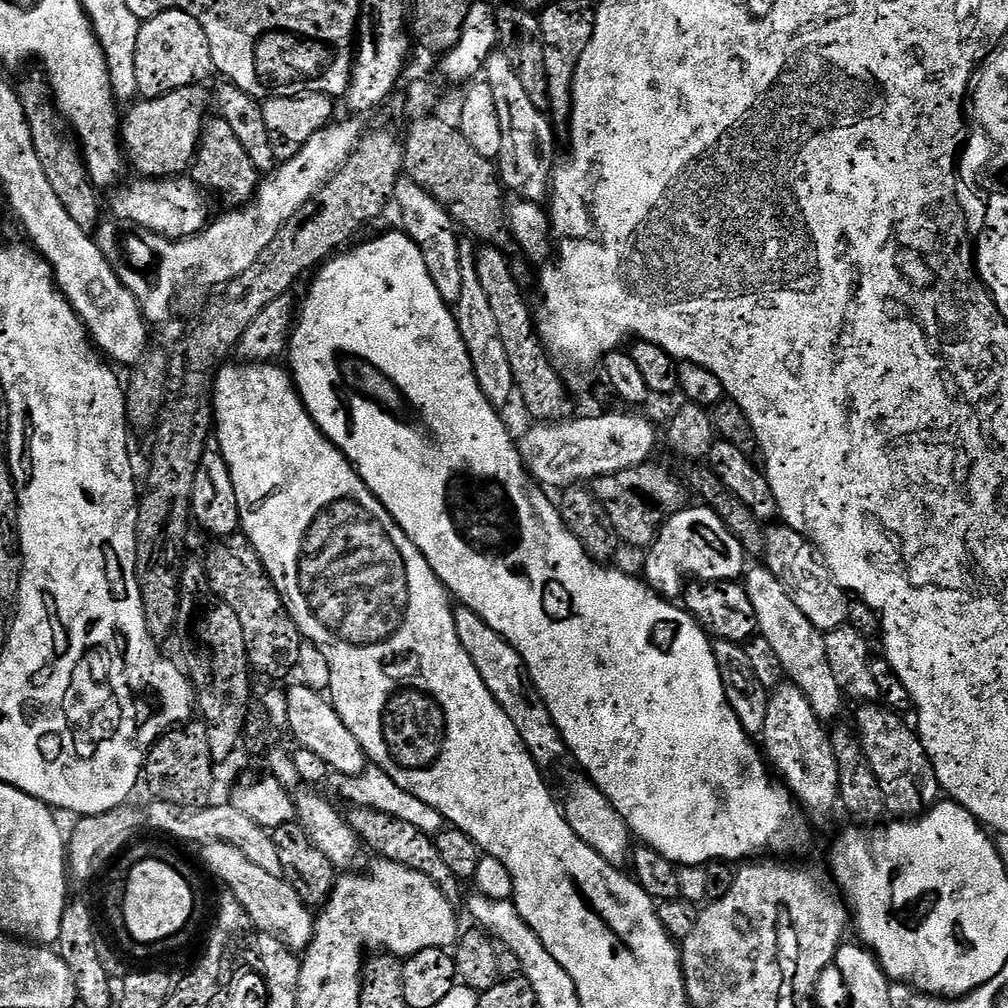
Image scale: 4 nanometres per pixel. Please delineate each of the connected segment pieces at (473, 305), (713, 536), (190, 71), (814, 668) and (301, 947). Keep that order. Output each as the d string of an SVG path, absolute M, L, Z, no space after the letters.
M461 239L459 268L462 270L462 286L459 301L454 306L454 315L467 352L471 356L472 368L482 394L486 394L491 404L503 406L517 391L516 379L510 366L510 358L506 354L506 346L502 346L502 338L498 334L498 321L494 318L494 310L490 310L488 295L478 281L475 249L475 243L471 239Z
M709 506L699 507L686 507L665 520L656 539L647 549L648 561L644 564L644 572L642 571L643 579L665 598L679 597L689 578L696 582L736 582L745 575L746 555L742 542L731 532L715 509Z
M169 8L159 12L154 18L143 21L138 34L138 54L135 55L134 67L138 69L138 93L145 100L153 100L159 96L170 94L179 88L191 84L203 85L208 75L213 75L212 51L206 38L206 30L190 14L177 8Z
M766 566L759 567L749 567L742 580L754 606L759 635L773 646L774 654L784 668L785 677L801 688L802 694L809 699L810 706L820 719L829 722L840 712L842 691L838 682L834 682L834 670L830 670L830 662L826 658L824 633L812 625L810 618L806 618L798 606L794 606L790 594L786 594L782 582L774 578L772 571Z
M220 841L205 843L201 850L202 860L211 874L236 896L245 908L252 926L266 932L265 935L280 939L292 951L302 952L307 949L315 936L315 917L313 913L310 914L309 905L297 894L291 883L284 877L272 876L232 845Z

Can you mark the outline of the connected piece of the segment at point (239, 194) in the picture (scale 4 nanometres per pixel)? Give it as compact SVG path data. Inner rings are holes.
M223 118L216 120L214 126L210 124L205 127L200 138L200 147L196 149L196 158L192 162L190 176L201 188L213 188L224 199L225 209L242 209L253 201L256 189L262 181L262 173L251 162L250 155L239 142L229 122Z

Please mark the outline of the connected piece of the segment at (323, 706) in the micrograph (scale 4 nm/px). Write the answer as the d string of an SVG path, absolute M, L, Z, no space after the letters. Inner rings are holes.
M296 684L285 691L287 702L287 729L296 738L296 744L301 748L313 750L321 755L331 771L337 775L352 776L362 773L368 766L368 759L361 748L361 744L350 733L333 707L331 701L321 693L310 690L306 685Z

